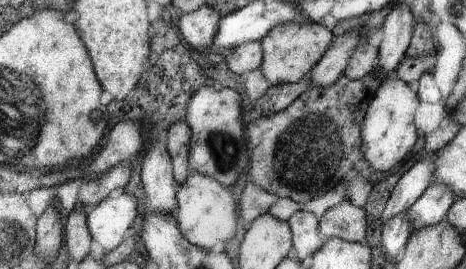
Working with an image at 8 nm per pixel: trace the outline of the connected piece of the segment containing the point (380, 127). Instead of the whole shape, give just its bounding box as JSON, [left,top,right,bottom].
[361,74,441,174]

